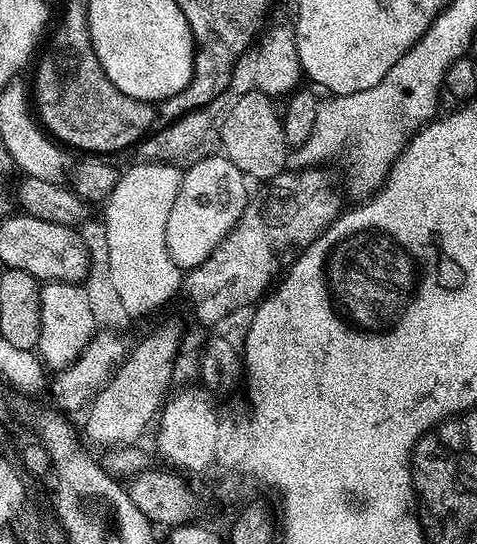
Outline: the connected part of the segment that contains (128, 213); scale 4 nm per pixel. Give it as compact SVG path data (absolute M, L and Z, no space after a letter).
M133 163L118 174L115 189L103 204L103 255L111 263L112 282L128 316L147 315L182 290L182 268L171 261L165 240L167 217L171 217L182 174L182 168L171 163Z

